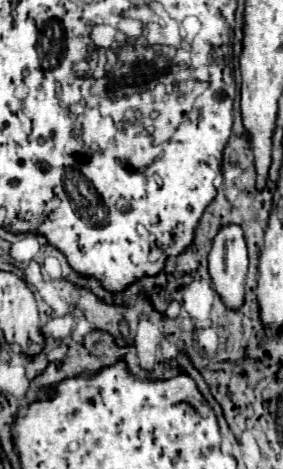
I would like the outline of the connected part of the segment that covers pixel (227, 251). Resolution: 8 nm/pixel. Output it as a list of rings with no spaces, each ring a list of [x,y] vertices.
[[[230,224],[216,234],[208,262],[212,284],[220,300],[230,310],[242,308],[246,292],[248,254],[240,226]]]

